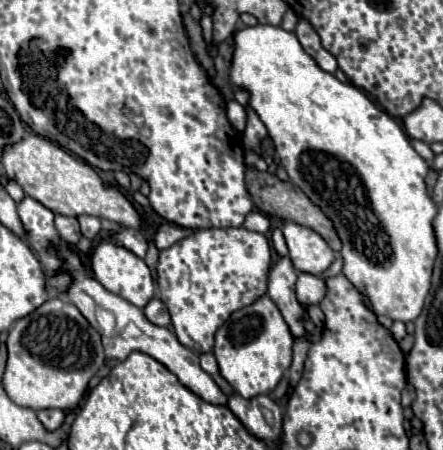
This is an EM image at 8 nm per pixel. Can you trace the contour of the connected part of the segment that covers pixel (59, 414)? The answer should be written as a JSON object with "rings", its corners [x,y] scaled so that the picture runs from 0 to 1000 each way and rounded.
{"rings":[[[88,911],[84,916],[84,929],[93,933],[93,942],[106,951],[106,956],[129,956],[138,942],[142,942],[142,911]]]}

